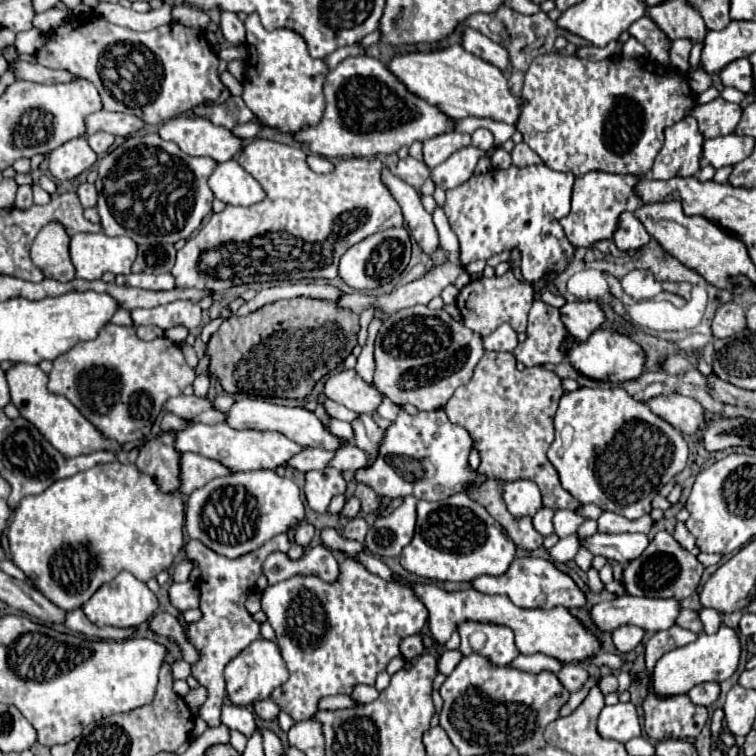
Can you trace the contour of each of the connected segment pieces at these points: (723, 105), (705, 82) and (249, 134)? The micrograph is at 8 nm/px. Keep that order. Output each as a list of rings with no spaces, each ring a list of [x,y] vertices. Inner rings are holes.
[[[720,98],[720,134],[732,134],[734,126],[740,122],[742,108],[738,104],[730,104],[724,98]]]
[[[698,68],[696,72],[692,72],[692,74],[688,76],[688,84],[690,84],[690,88],[692,88],[696,94],[702,94],[704,90],[708,90],[708,88],[712,86],[712,80],[710,80],[710,76],[708,76],[702,68]]]
[[[248,122],[248,124],[236,126],[232,132],[238,134],[240,138],[244,138],[244,140],[250,140],[250,138],[256,138],[260,130],[262,130],[262,124],[258,124],[258,122]]]

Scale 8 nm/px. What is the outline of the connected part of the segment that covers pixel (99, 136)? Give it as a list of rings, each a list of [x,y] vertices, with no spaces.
[[[96,132],[96,134],[88,136],[88,144],[90,144],[90,148],[100,156],[100,154],[104,154],[104,152],[114,144],[114,134]]]

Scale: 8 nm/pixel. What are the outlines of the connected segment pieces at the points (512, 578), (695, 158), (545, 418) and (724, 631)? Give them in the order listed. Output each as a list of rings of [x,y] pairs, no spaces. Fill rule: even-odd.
[[[516,558],[508,572],[502,576],[480,576],[476,580],[472,580],[474,588],[484,592],[484,594],[500,594],[500,596],[508,596],[516,606],[520,608],[544,608],[544,610],[552,610],[556,606],[564,606],[564,608],[582,608],[586,604],[586,596],[584,592],[576,586],[576,582],[560,572],[550,560],[544,558]]]
[[[688,116],[680,122],[676,122],[674,126],[666,128],[666,140],[662,150],[658,152],[654,166],[650,170],[650,176],[654,180],[670,180],[674,176],[694,176],[700,170],[700,154],[702,154],[702,134],[698,132],[698,124],[696,118]]]
[[[484,352],[482,360],[474,368],[472,380],[468,384],[462,384],[446,404],[446,414],[448,414],[450,422],[464,426],[470,432],[474,446],[480,450],[482,462],[480,462],[478,472],[488,474],[492,478],[490,482],[486,482],[486,486],[474,486],[474,490],[468,490],[470,498],[476,500],[478,504],[482,504],[490,512],[490,516],[502,524],[502,528],[508,532],[508,536],[514,540],[514,544],[524,550],[538,548],[542,544],[544,536],[534,530],[532,518],[520,518],[520,520],[510,518],[502,498],[498,498],[498,478],[506,478],[506,480],[530,478],[530,480],[534,480],[542,492],[546,508],[552,508],[552,510],[578,510],[580,508],[580,502],[574,496],[570,496],[566,490],[562,490],[562,486],[558,482],[558,474],[546,458],[546,452],[548,452],[550,444],[554,442],[554,414],[558,410],[558,400],[562,396],[564,396],[562,378],[556,372],[546,370],[544,366],[532,366],[532,368],[524,368],[522,372],[518,372],[516,358],[512,354]]]
[[[722,624],[716,634],[700,634],[698,640],[692,642],[690,646],[682,646],[666,652],[654,668],[654,690],[660,696],[686,694],[696,684],[728,680],[738,668],[740,654],[742,654],[742,646],[740,646],[738,632]]]

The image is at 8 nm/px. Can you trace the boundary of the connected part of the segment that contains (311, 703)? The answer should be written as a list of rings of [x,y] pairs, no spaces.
[[[344,560],[336,582],[322,582],[320,578],[290,578],[268,586],[262,592],[262,612],[268,616],[270,626],[276,632],[276,644],[282,650],[282,658],[290,670],[286,684],[272,692],[272,700],[282,712],[290,714],[294,722],[312,718],[318,712],[318,702],[332,694],[352,694],[354,686],[374,686],[376,676],[386,670],[392,658],[402,658],[404,668],[410,670],[412,662],[400,652],[400,642],[422,630],[428,620],[426,606],[414,596],[414,592],[398,582],[386,582],[380,576],[368,572],[356,560]]]

